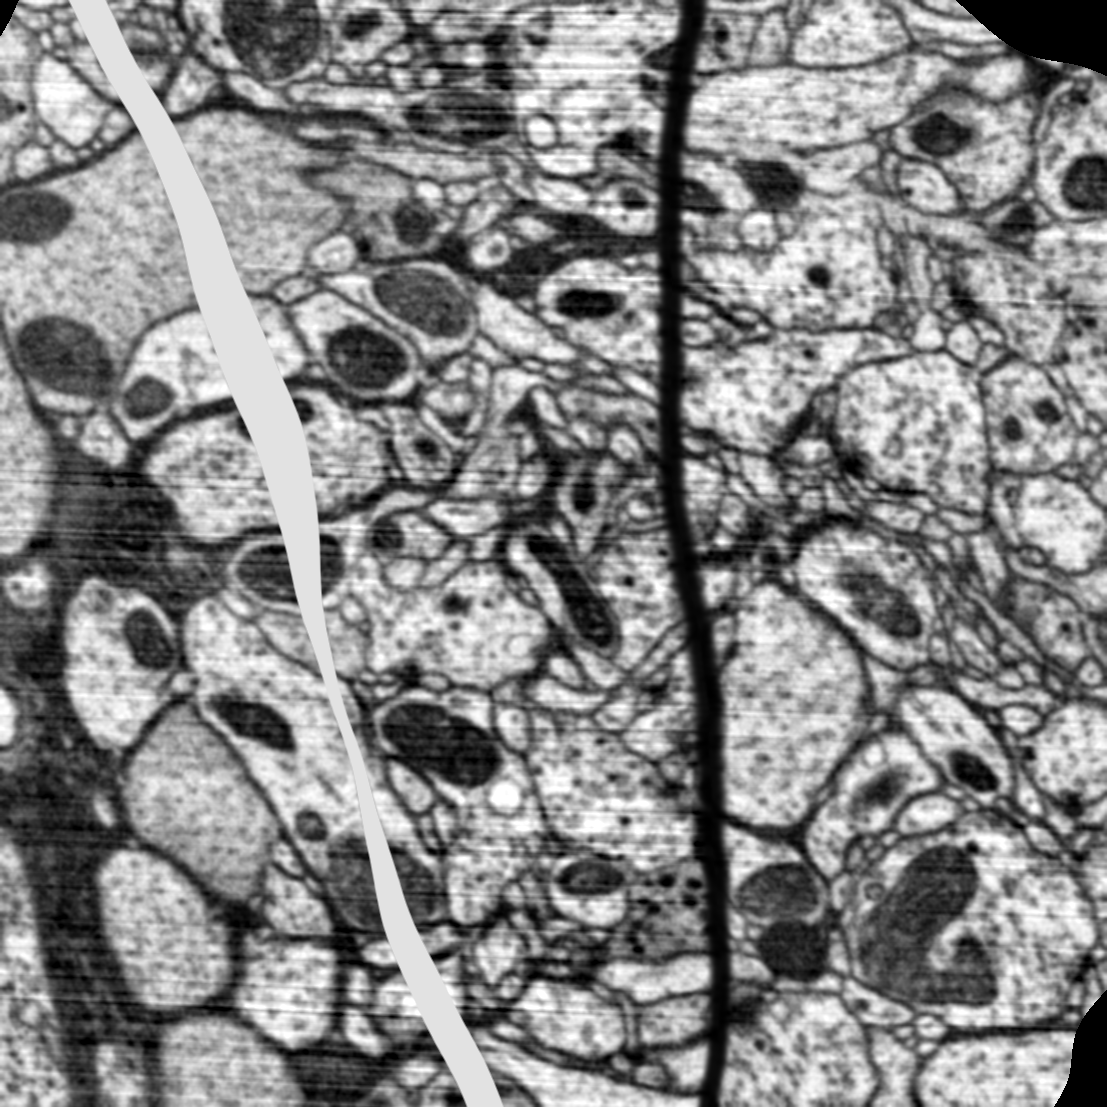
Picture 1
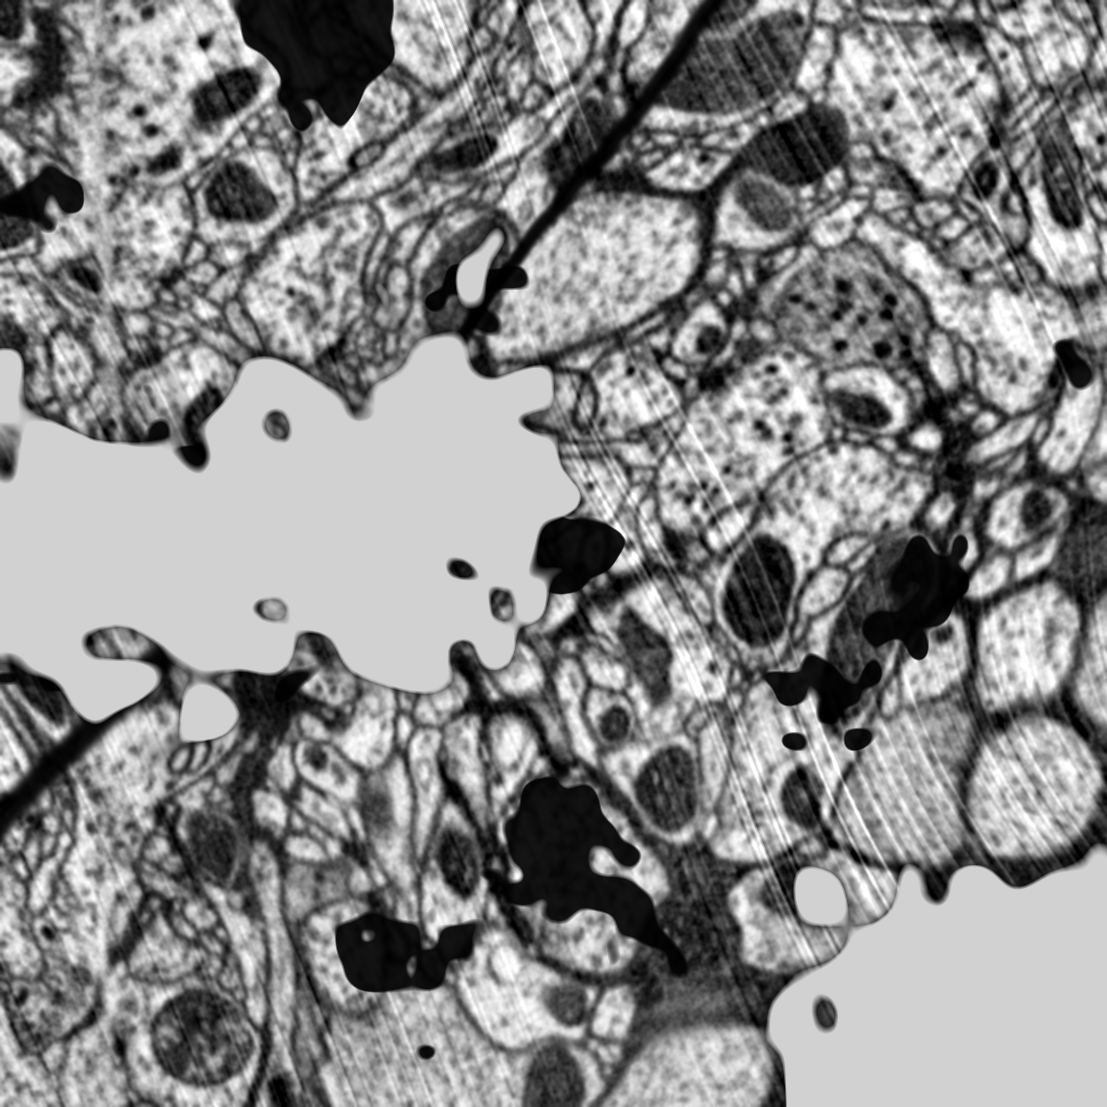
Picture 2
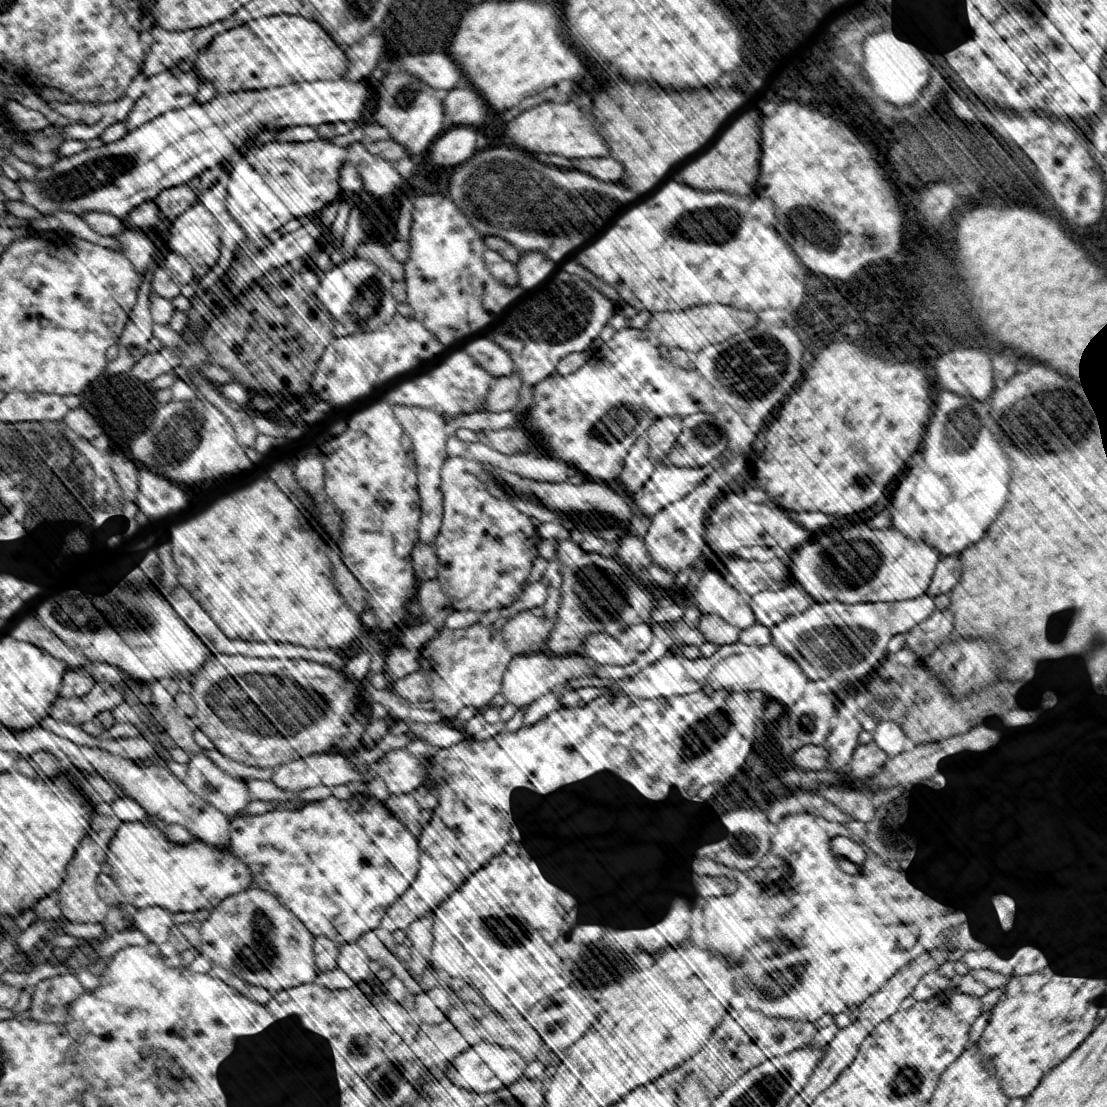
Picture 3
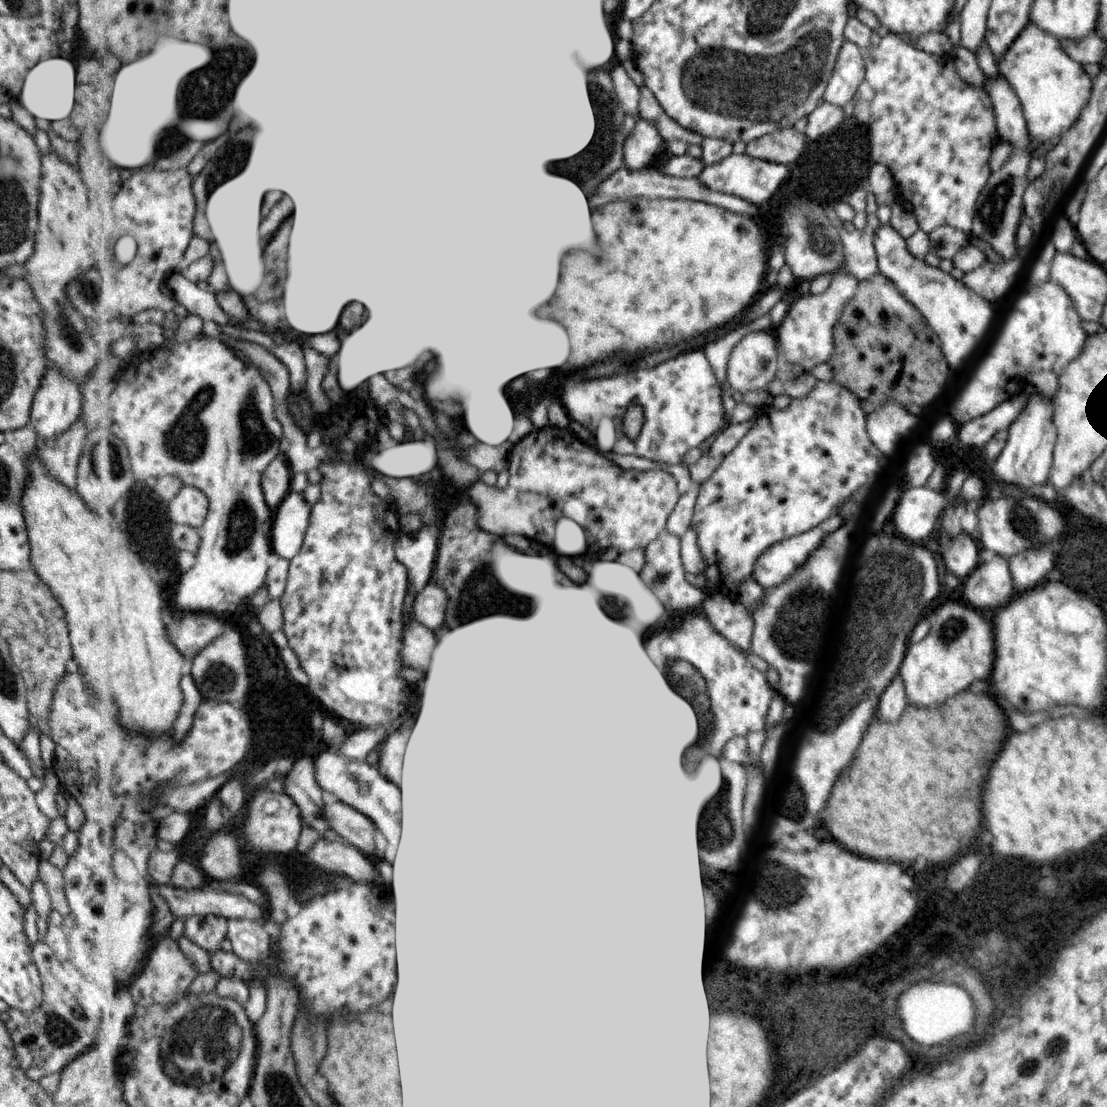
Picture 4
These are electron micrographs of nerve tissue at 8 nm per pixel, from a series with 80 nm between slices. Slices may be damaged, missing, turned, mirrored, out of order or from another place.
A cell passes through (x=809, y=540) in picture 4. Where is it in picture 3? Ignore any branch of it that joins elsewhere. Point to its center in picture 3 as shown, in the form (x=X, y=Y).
(x=492, y=357)

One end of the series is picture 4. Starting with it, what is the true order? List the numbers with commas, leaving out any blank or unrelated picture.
4, 2, 3, 1

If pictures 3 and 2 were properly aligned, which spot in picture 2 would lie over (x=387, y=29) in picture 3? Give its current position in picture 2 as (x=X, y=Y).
(x=1106, y=502)

